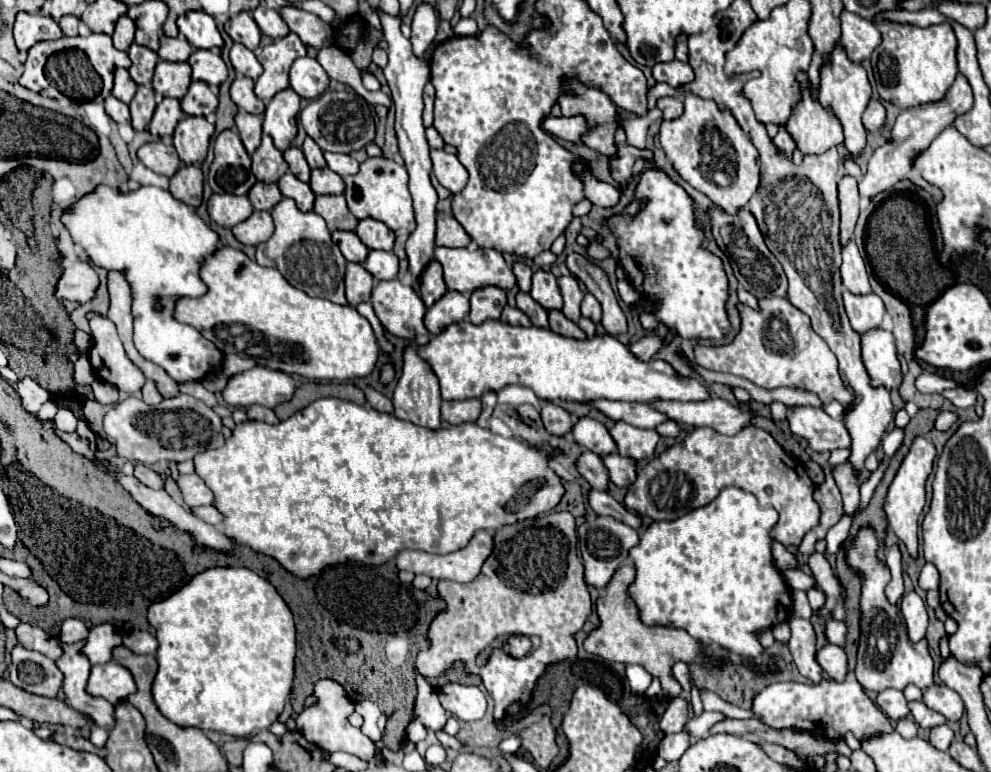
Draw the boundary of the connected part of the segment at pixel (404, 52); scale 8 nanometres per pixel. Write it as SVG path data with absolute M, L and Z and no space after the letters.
M379 12L381 24L383 24L383 34L385 40L389 42L389 64L385 66L385 78L391 88L391 98L395 104L395 134L397 134L397 144L399 144L399 154L405 162L407 174L409 174L409 192L413 198L413 212L417 220L417 228L409 234L409 240L405 244L407 258L409 258L409 268L413 272L413 278L417 280L421 270L425 268L427 262L433 260L433 248L435 248L435 206L437 206L437 192L429 180L431 176L431 158L429 158L429 144L425 140L425 126L421 120L423 112L423 86L429 82L429 64L425 60L419 60L411 52L411 42L401 34L401 16L393 18L383 12Z

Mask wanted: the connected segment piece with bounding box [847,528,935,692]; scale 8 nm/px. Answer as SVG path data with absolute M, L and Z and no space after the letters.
M871 528L859 530L851 546L847 548L847 562L855 570L863 572L863 592L861 592L861 638L859 638L859 652L857 652L857 666L855 678L865 690L881 692L885 688L905 690L905 686L915 684L917 688L925 690L933 686L933 660L927 652L927 642L921 640L913 644L907 636L907 628L903 624L903 616L897 606L891 606L885 598L885 586L889 582L889 570L881 564L875 556L877 552L877 538Z

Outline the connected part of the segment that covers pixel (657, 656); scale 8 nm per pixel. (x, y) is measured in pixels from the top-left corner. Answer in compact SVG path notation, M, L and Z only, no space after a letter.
M629 560L629 566L623 564L615 570L615 576L605 586L605 592L597 598L595 612L599 616L599 626L589 632L589 636L583 642L583 648L595 656L601 656L609 662L623 662L623 664L639 664L649 674L661 680L665 696L675 698L681 694L681 686L671 676L671 664L677 660L693 662L699 658L701 644L693 640L687 632L677 628L647 628L639 616L633 600L627 596L627 584L631 584L635 578L633 562Z

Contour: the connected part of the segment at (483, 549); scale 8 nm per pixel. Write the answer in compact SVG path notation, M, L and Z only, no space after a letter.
M475 532L475 536L469 540L469 544L465 548L461 548L459 552L451 552L451 554L429 554L423 550L403 550L395 556L397 568L399 570L409 570L413 574L427 574L429 578L435 580L453 580L453 582L471 582L479 570L481 564L485 562L485 558L491 554L493 548L493 538L489 532Z

